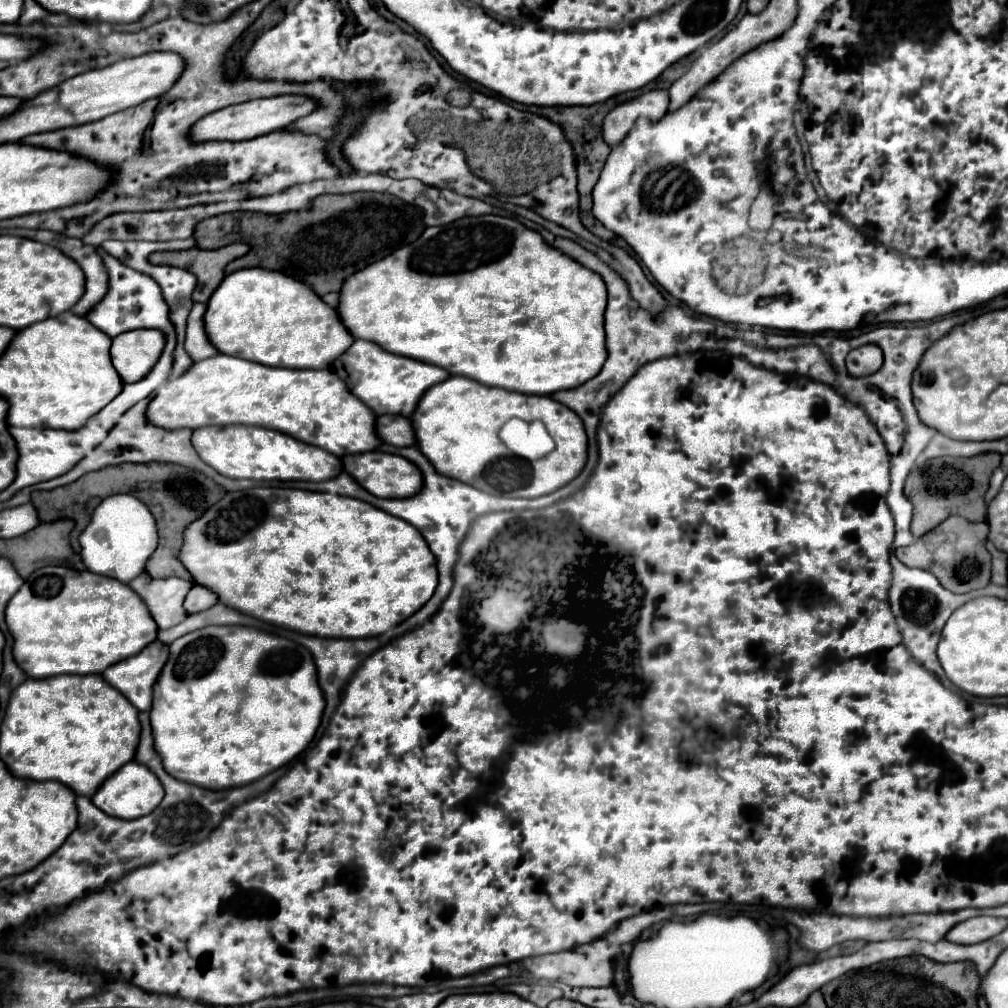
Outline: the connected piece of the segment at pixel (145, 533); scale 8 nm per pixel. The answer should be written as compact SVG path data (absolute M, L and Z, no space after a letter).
M115 494L105 498L93 512L89 526L79 536L81 560L89 572L115 578L123 584L145 570L145 562L157 548L155 518L149 508L131 494Z

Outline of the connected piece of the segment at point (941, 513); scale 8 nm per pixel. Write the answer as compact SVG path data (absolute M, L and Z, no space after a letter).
M979 454L973 458L951 458L941 456L925 462L925 466L911 470L905 482L905 496L913 504L913 536L921 538L925 532L933 530L951 514L959 514L967 520L983 522L987 516L985 506L985 492L989 488L989 478L995 470L995 460L999 454Z

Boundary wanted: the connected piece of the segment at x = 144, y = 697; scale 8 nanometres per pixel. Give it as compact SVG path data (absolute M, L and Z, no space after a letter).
M151 642L139 654L109 666L103 672L103 680L117 688L137 710L149 710L153 700L153 684L167 656L167 644Z

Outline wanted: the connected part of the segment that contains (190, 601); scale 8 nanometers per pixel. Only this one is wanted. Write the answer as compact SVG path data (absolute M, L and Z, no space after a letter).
M193 586L183 602L183 608L187 614L197 614L197 612L209 610L213 604L217 604L217 596L213 596L211 590L201 588L201 586Z

